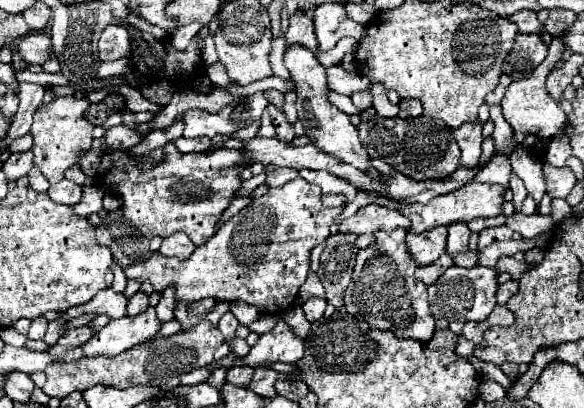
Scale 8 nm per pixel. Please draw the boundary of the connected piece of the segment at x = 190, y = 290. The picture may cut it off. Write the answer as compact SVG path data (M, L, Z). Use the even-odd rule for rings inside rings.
M299 176L281 188L269 188L267 194L253 198L253 202L229 218L209 242L195 248L191 258L177 260L155 252L147 262L129 266L125 276L151 282L157 292L175 284L175 298L187 304L203 298L227 302L243 300L259 312L281 314L297 300L299 288L309 274L311 250L331 234L329 228L343 210L343 206L323 206L319 186Z

